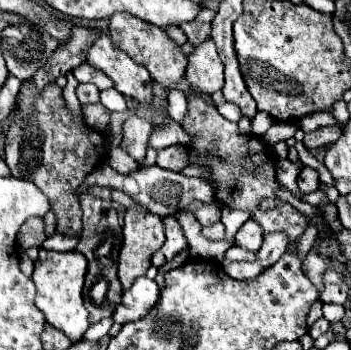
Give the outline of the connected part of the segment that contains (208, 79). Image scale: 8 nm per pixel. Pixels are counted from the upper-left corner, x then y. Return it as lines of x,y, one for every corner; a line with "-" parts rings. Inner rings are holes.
209,37
189,55
187,81
201,93
215,93
223,87
223,61
215,49
215,41

